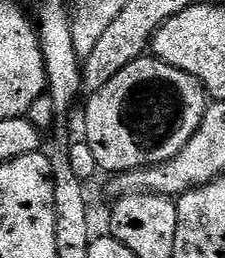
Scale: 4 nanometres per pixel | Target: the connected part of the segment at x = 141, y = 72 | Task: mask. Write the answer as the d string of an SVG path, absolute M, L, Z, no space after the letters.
M151 54L129 62L125 70L113 74L105 86L90 93L88 100L91 101L83 116L83 124L87 127L85 143L93 150L93 158L97 158L100 169L110 174L131 172L134 168L146 168L149 164L163 164L173 159L187 145L189 138L193 138L209 107L209 97L200 80L155 59Z

